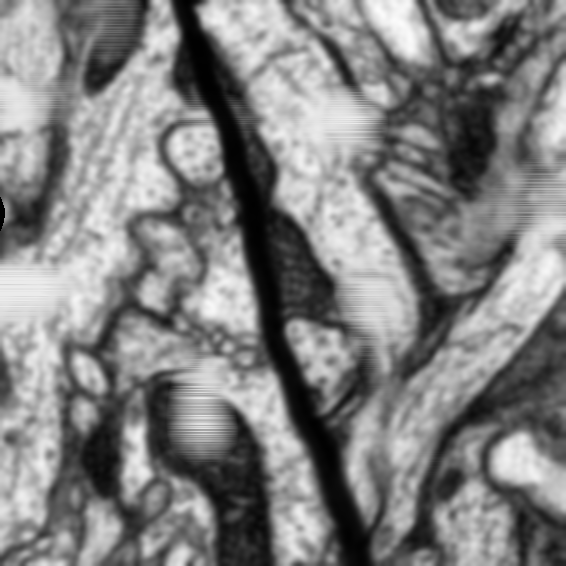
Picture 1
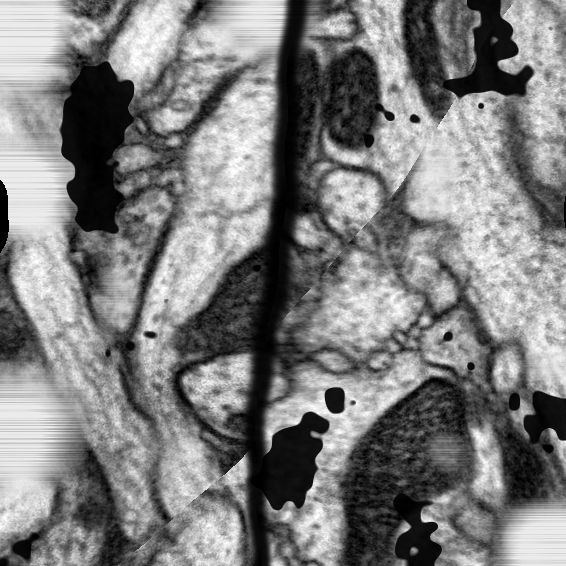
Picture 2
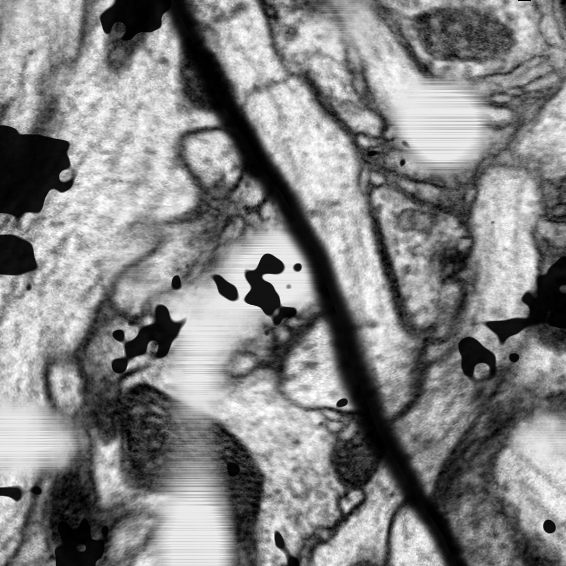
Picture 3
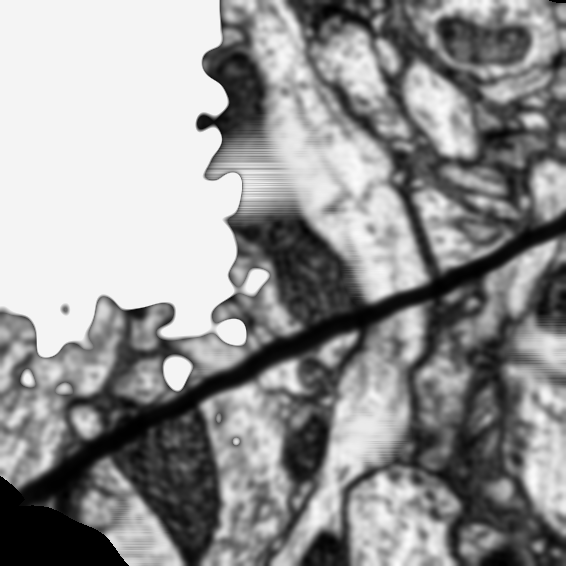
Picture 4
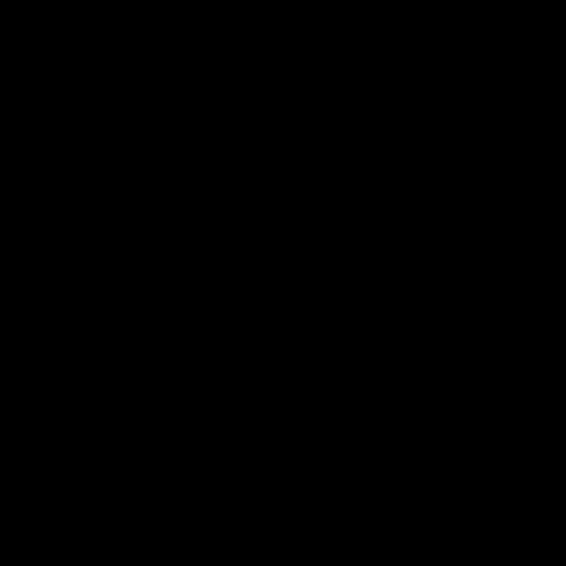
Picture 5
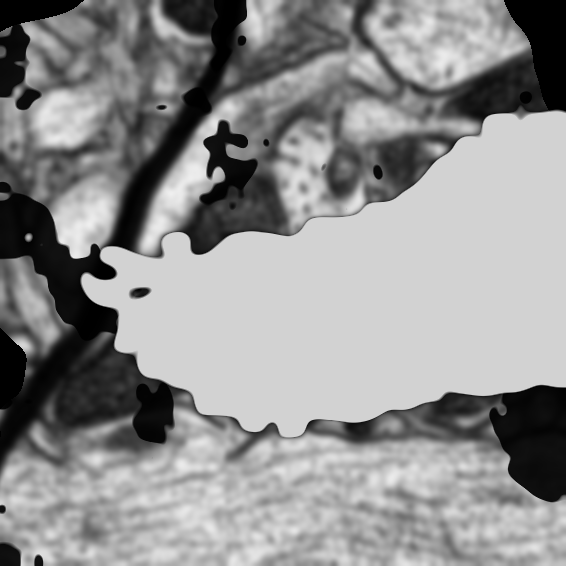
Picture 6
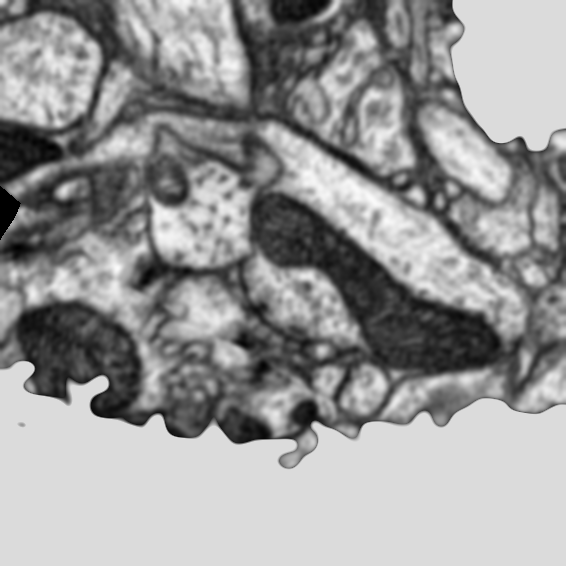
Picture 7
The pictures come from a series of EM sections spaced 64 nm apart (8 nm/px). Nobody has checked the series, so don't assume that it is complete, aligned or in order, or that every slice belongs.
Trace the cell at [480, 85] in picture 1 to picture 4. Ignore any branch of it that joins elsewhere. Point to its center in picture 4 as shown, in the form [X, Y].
[533, 121]

